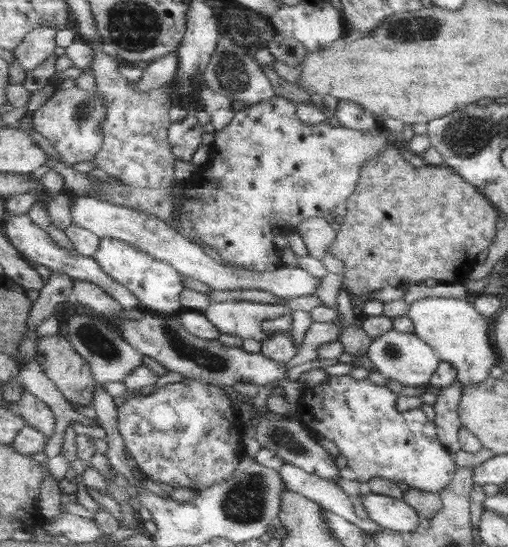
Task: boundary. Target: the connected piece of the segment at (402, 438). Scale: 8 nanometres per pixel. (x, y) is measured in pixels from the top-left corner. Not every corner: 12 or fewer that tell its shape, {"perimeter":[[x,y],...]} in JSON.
{"perimeter":[[368,378],[304,388],[295,417],[358,482],[439,493],[452,452],[420,407]]}

